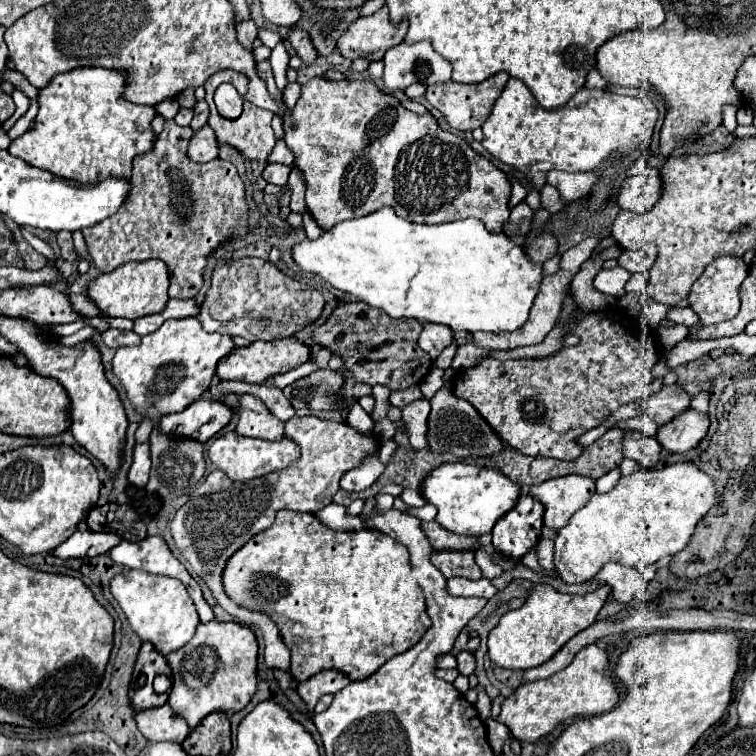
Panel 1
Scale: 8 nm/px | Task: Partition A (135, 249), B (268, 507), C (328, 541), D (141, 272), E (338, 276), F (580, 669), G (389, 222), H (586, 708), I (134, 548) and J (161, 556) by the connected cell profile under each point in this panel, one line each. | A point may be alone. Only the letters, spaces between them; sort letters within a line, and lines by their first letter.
A
B
C
D
E G
F H
I J

